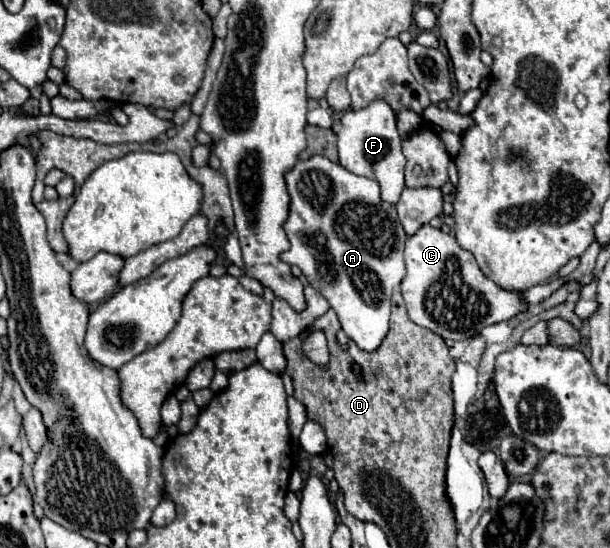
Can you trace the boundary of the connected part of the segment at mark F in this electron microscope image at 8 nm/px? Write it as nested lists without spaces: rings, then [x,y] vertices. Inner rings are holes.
[[[372,102],[362,110],[348,110],[342,114],[342,130],[338,132],[338,156],[340,164],[358,176],[372,178],[380,184],[380,196],[384,202],[396,206],[404,184],[406,158],[402,154],[402,138],[396,130],[396,114],[386,106],[386,102]]]

